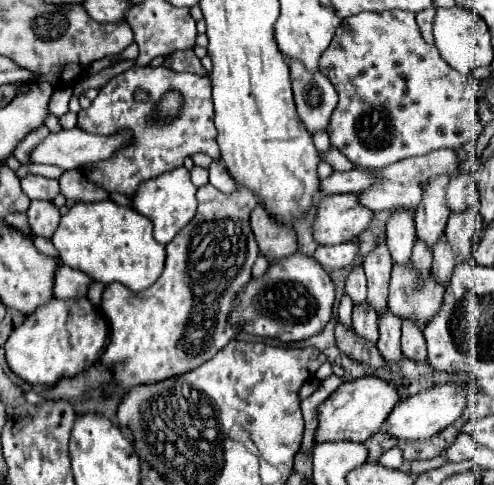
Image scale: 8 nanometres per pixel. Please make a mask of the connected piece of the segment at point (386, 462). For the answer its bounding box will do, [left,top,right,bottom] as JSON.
[378,448,402,468]

